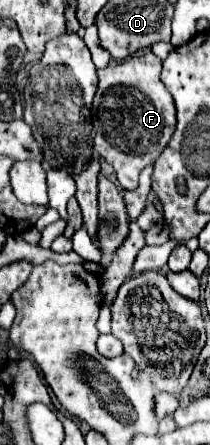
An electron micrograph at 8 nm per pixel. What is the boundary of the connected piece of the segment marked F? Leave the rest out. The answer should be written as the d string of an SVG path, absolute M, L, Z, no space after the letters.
M153 53L135 55L127 61L97 69L99 87L93 97L93 151L115 167L123 189L139 185L139 173L165 149L175 131L173 97L161 81L161 59Z

